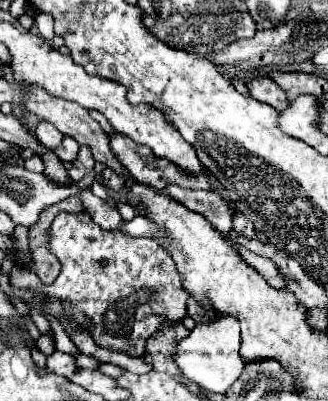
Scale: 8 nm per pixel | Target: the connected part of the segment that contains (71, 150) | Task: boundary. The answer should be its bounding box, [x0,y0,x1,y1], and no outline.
[55,136,79,162]

